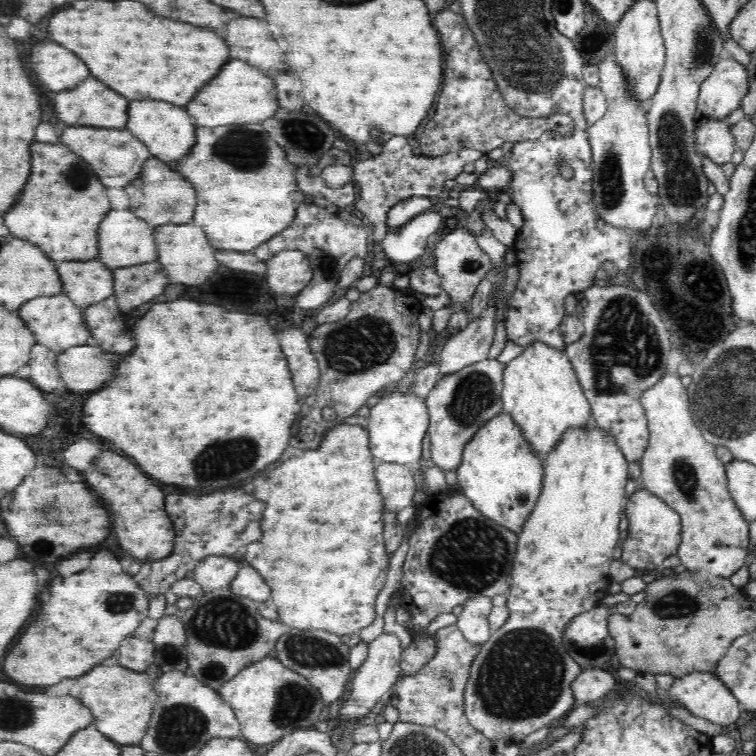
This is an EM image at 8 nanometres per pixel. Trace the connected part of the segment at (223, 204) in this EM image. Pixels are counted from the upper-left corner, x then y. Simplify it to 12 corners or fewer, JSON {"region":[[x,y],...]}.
{"region":[[260,124],[196,126],[174,164],[210,246],[251,251],[305,195]]}

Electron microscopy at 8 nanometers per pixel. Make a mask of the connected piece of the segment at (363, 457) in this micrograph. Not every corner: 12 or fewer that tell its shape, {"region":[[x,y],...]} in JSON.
{"region":[[368,429],[256,479],[244,561],[288,628],[367,628],[388,572]]}

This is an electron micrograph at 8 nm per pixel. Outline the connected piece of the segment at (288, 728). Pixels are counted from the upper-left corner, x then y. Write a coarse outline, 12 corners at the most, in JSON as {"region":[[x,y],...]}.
{"region":[[273,654],[218,690],[241,738],[313,728],[325,700]]}

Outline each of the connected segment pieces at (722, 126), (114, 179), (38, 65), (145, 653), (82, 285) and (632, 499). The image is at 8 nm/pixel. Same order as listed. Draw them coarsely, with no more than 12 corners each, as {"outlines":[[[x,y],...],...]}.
{"outlines":[[[742,105],[724,120],[694,128],[695,152],[713,164],[732,163],[727,126],[745,118]],[[65,127],[60,142],[105,188],[140,174],[147,148],[126,128]],[[54,42],[30,48],[36,80],[52,92],[90,76]],[[127,637],[114,664],[146,672],[154,663],[150,640]],[[97,258],[55,262],[61,290],[79,308],[112,296]],[[646,488],[622,517],[620,560],[656,570],[677,554],[680,515]]]}

